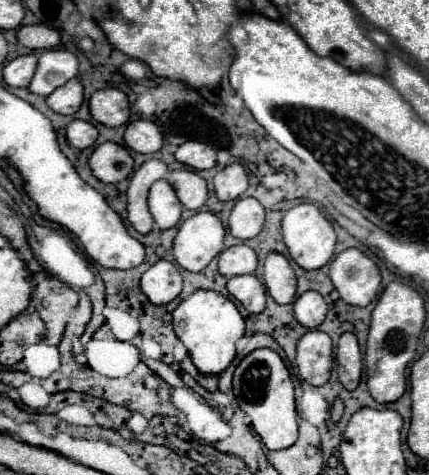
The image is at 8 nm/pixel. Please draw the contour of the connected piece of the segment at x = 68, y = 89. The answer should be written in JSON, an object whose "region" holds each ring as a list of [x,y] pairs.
{"region":[[[77,78],[69,80],[61,88],[55,88],[47,96],[47,106],[57,114],[75,114],[83,102],[83,86]]]}

